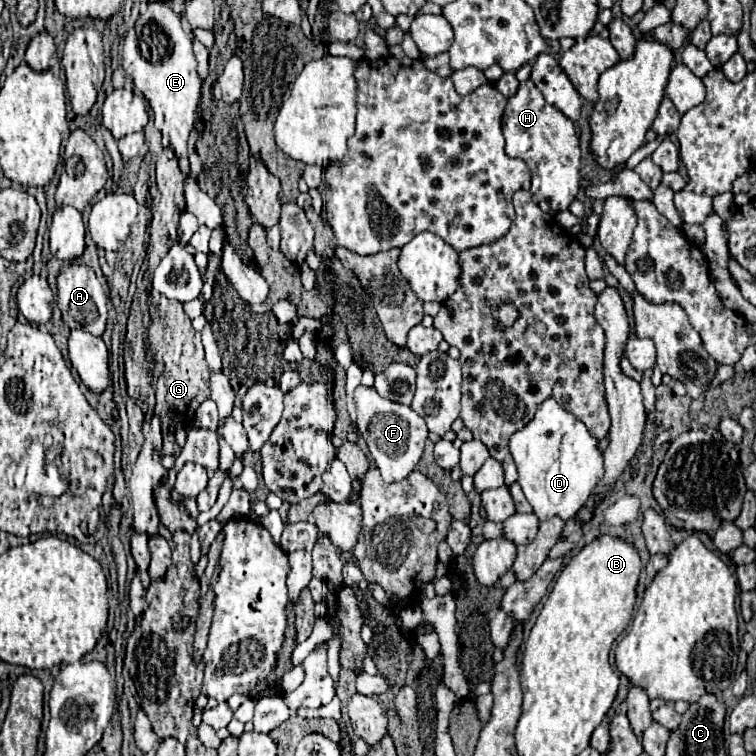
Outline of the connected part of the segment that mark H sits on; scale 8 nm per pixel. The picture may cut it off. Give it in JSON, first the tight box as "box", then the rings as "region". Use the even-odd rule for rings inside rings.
{"box":[502,80,580,214],"region":[[[532,80],[520,82],[518,92],[508,98],[508,106],[502,116],[502,134],[506,140],[506,154],[522,158],[532,174],[532,198],[534,202],[550,214],[568,210],[570,202],[576,198],[580,180],[580,146],[574,124],[554,106],[546,104],[542,92]]]}

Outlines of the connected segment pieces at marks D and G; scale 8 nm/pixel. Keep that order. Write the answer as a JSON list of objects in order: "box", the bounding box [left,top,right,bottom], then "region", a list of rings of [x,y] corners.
[{"box":[510,398,604,522],"region":[[[552,398],[538,406],[530,424],[510,436],[510,454],[518,468],[518,484],[540,522],[554,516],[566,522],[586,502],[604,476],[602,452],[596,444],[588,428]]]},{"box":[148,298,210,456],"region":[[[162,298],[160,306],[150,310],[152,316],[152,326],[148,330],[148,342],[150,350],[154,352],[154,370],[158,374],[156,382],[156,404],[154,412],[162,422],[163,444],[159,450],[161,456],[180,454],[180,446],[176,444],[176,430],[180,426],[190,426],[194,412],[198,406],[210,398],[210,388],[208,388],[208,378],[210,370],[204,360],[204,348],[200,342],[200,332],[194,332],[190,326],[190,318],[184,314],[182,304],[174,300]]]}]

